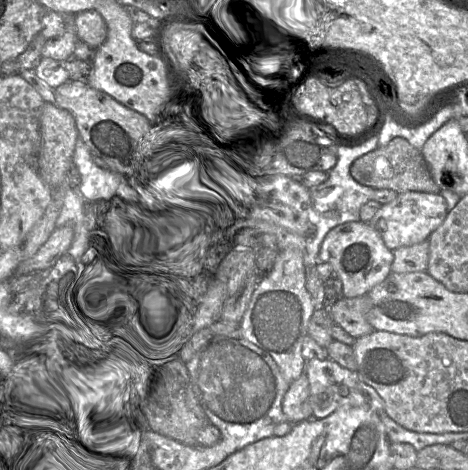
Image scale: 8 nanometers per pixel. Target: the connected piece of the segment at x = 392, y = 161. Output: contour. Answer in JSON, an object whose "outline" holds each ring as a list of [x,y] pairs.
{"outline":[[[396,137],[386,146],[378,147],[355,160],[350,168],[350,173],[361,185],[369,186],[376,190],[391,189],[398,194],[407,191],[435,194],[440,194],[441,192],[440,187],[433,180],[420,150],[401,137]]]}

